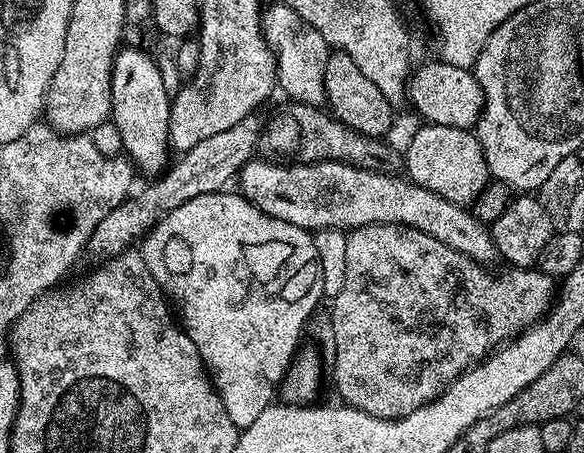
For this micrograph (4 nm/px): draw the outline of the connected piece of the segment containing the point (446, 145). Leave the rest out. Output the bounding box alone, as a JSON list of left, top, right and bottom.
[405,123,489,207]

